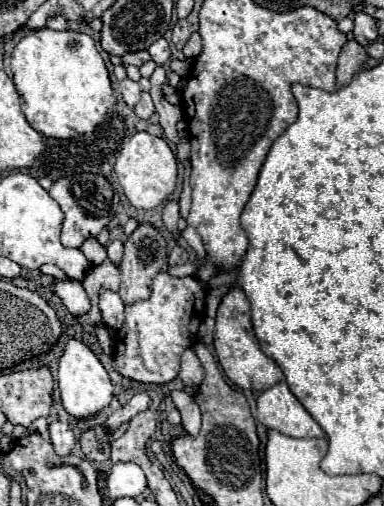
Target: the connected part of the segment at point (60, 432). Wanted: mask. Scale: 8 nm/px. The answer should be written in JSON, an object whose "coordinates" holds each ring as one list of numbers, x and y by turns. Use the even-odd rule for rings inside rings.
{"coordinates":[[53,420,49,424,49,432,51,432,51,444,55,448,55,452,59,456,69,456,77,438,73,434,73,430,69,428,69,424,61,422,61,420]]}

